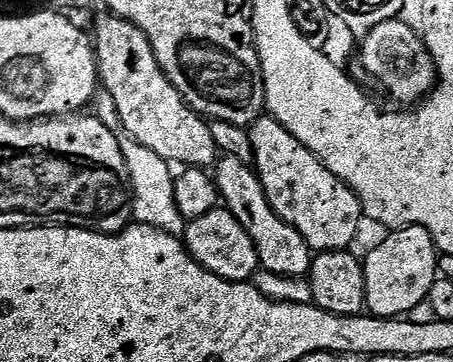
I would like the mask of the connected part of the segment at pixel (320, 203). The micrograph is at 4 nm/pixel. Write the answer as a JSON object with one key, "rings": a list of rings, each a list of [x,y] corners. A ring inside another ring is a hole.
{"rings":[[[256,119],[248,132],[251,166],[263,185],[263,193],[277,216],[297,231],[298,240],[313,253],[352,248],[353,238],[363,224],[361,202],[353,190],[339,181],[307,145],[291,137],[279,120]]]}

